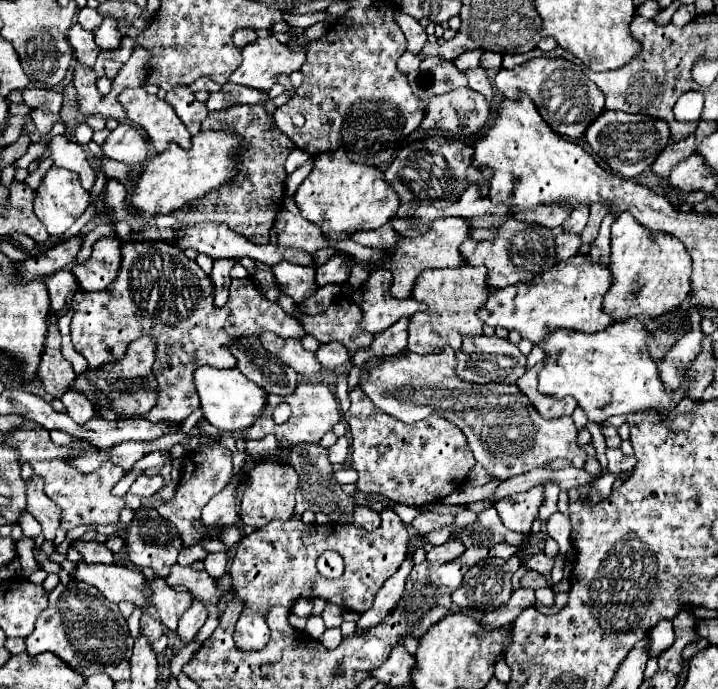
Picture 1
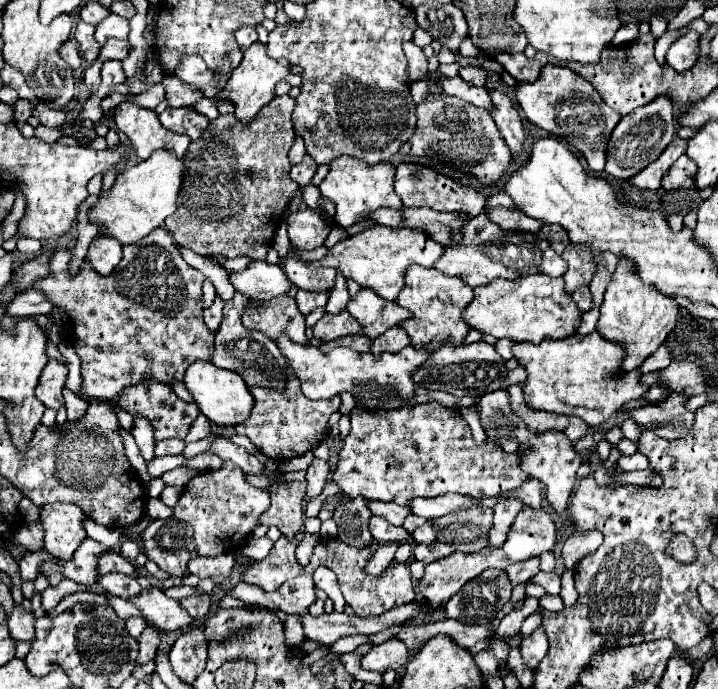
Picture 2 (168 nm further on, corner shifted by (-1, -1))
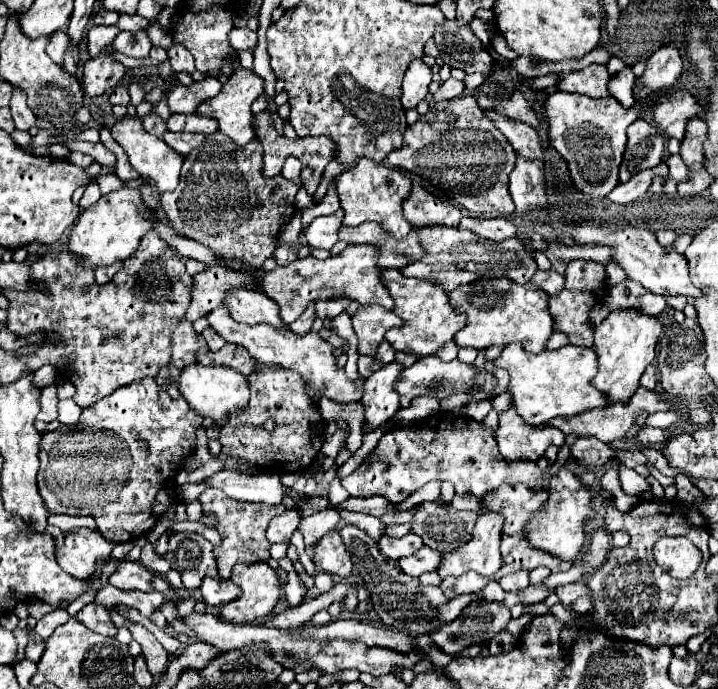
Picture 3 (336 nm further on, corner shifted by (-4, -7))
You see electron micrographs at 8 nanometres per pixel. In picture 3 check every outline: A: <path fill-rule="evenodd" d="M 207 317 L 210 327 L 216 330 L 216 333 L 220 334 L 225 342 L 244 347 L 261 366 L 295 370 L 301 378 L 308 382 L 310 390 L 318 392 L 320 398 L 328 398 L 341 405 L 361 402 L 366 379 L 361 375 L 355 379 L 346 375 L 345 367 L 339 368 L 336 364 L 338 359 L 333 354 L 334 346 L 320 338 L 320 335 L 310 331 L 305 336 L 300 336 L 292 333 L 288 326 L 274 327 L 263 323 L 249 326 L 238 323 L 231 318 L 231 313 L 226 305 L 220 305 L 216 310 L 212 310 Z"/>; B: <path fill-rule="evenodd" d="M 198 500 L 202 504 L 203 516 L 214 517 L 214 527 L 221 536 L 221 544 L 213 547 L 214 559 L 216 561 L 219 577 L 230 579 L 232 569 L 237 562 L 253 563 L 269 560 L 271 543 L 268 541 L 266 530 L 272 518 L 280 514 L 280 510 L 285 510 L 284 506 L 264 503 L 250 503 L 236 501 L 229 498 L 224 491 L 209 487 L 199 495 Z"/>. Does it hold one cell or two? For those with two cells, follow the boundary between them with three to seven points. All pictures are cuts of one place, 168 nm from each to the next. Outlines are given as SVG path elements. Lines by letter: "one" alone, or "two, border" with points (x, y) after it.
A: one
B: one

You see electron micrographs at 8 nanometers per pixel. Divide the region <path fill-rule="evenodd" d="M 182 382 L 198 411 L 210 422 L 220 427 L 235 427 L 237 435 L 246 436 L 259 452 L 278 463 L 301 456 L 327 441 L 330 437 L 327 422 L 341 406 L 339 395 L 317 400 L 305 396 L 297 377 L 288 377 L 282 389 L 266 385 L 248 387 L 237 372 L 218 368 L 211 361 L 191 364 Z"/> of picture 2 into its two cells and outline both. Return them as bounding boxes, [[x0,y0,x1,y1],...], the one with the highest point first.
[[182,361,254,427],[234,376,341,463]]

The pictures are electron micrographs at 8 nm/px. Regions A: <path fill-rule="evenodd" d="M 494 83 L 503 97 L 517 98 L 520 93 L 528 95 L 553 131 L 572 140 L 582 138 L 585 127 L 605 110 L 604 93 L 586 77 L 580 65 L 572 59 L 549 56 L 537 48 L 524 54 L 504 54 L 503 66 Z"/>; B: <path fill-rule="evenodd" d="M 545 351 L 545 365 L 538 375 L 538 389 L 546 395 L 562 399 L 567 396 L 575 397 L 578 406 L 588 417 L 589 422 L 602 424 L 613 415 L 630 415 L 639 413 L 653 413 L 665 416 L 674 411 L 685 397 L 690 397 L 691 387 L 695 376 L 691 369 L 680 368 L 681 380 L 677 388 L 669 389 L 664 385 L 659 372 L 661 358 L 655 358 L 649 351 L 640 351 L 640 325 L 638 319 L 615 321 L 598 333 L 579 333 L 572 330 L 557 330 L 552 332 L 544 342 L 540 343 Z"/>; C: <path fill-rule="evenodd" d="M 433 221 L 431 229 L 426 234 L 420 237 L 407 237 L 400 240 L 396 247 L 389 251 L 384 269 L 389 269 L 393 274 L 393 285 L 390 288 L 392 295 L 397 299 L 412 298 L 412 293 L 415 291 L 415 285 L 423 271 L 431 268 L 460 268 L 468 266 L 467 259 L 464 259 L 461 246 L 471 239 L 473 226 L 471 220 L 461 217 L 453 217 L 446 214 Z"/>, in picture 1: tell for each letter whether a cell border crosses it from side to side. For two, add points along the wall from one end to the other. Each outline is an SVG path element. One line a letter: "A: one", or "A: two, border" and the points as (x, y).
A: two, border (544, 54), (536, 54), (512, 67), (503, 67)
B: one
C: one

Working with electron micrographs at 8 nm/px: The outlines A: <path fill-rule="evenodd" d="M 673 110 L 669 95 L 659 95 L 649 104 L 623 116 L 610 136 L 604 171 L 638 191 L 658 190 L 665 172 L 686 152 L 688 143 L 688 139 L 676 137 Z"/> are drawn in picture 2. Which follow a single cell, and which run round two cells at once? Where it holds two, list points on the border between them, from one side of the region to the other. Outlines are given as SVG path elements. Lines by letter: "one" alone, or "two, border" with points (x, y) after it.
A: two, border (675, 136), (651, 163), (631, 175), (626, 181)

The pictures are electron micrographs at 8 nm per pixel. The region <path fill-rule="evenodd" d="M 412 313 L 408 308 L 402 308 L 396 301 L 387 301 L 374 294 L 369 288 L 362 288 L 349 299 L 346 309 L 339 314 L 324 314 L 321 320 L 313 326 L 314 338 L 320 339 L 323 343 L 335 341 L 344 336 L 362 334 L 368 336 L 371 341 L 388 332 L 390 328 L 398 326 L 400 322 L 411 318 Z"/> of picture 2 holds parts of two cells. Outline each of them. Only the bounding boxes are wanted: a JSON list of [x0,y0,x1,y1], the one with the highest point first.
[[346,288,412,341],[312,309,362,343]]

